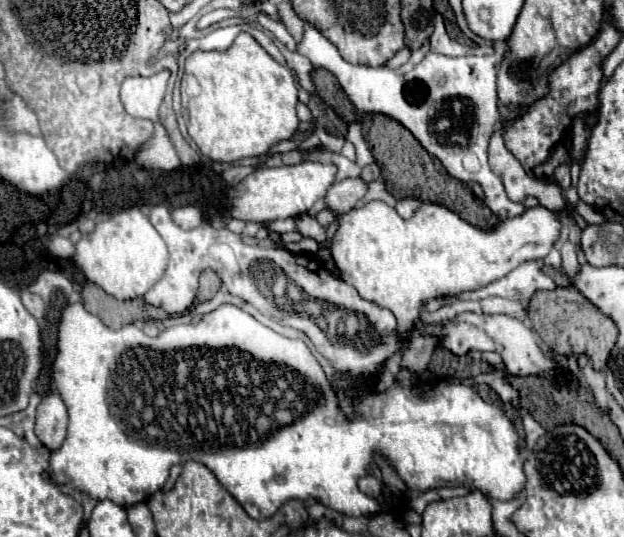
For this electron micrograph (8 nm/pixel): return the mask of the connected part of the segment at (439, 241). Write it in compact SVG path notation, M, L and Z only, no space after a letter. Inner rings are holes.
M371 201L363 207L339 215L339 229L333 237L333 261L341 271L341 279L353 285L363 299L373 301L383 309L389 309L397 320L399 335L407 337L413 321L419 317L427 301L485 287L505 277L509 271L525 261L547 257L559 239L559 231L561 221L557 217L557 211L551 211L543 205L525 209L525 213L503 221L495 229L483 231L469 225L457 213L437 203L421 203L411 219L403 219L387 203Z

